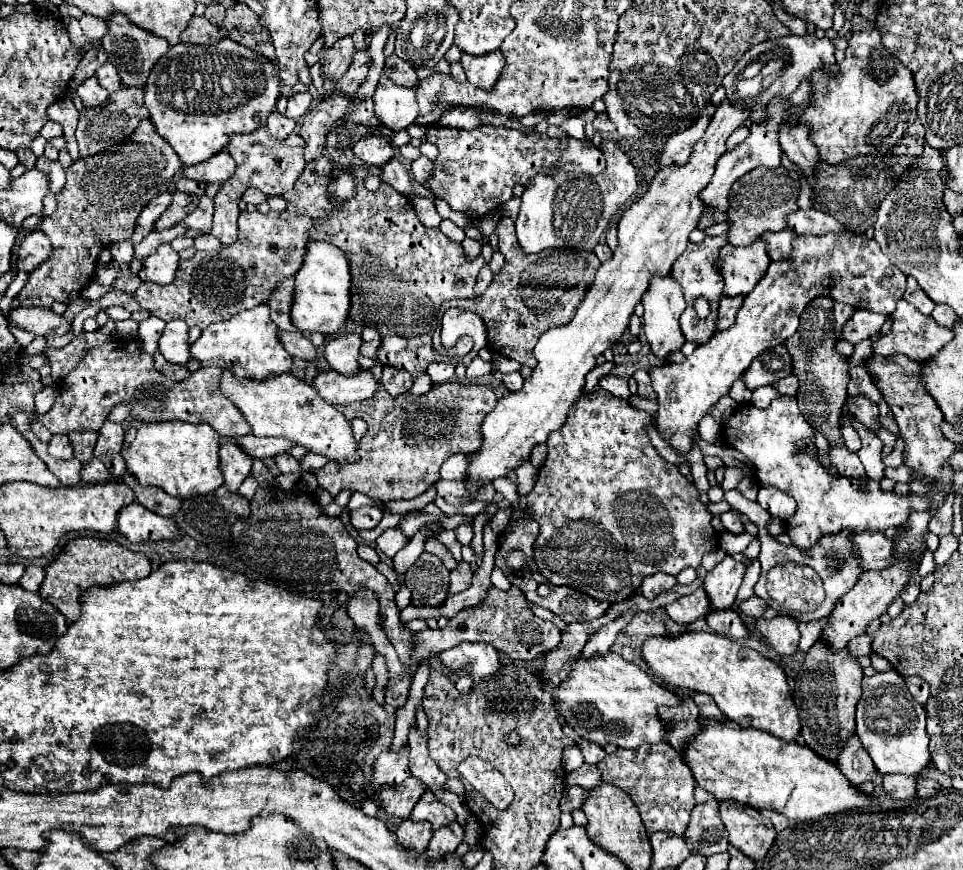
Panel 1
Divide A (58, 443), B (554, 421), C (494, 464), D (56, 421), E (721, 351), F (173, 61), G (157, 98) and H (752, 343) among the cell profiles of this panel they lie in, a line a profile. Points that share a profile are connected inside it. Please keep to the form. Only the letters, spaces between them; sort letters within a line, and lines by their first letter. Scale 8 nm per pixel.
A
B C
D
E H
F G

